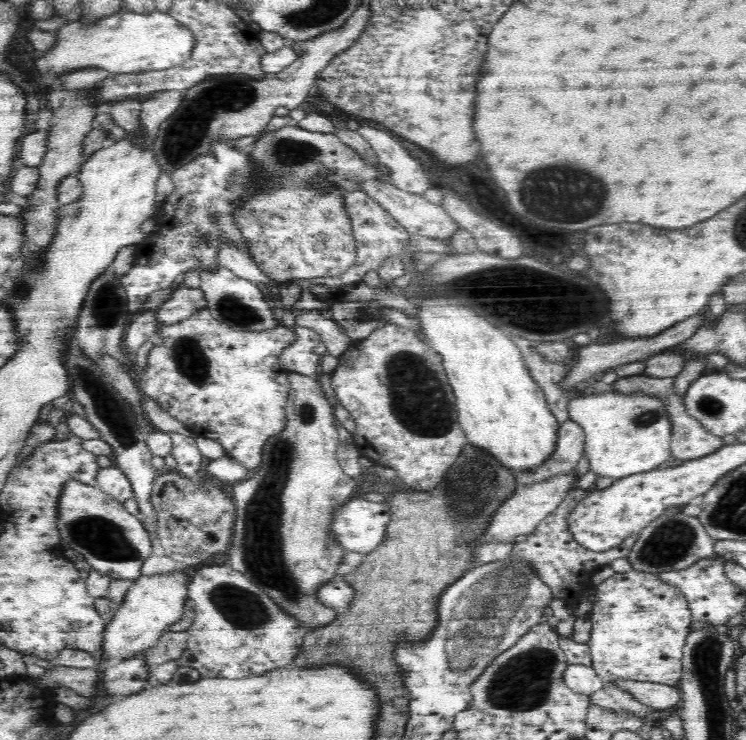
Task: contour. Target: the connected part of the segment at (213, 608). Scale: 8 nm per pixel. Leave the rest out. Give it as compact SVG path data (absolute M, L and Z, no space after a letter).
M214 562L205 563L191 573L190 582L188 582L188 598L196 604L192 609L195 612L195 617L193 623L188 627L188 644L184 654L180 656L180 662L182 666L188 666L188 668L196 668L204 678L230 678L230 680L238 680L238 676L250 676L250 672L264 672L264 670L274 670L274 668L280 668L280 666L286 666L294 654L296 654L296 640L298 637L303 637L306 630L297 624L296 619L289 614L286 614L267 594L264 592L257 584L254 584L253 580L250 580L242 572L234 570L229 564L225 563L222 565L216 564Z

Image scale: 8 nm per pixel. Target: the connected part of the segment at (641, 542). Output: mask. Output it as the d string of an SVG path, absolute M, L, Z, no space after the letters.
M677 513L664 515L653 520L640 532L631 548L628 561L634 570L658 575L670 570L682 570L692 566L702 558L712 558L715 551L715 539L710 538L698 517Z

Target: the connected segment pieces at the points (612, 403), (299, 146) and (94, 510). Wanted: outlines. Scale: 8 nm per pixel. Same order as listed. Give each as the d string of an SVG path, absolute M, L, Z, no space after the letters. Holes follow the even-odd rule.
M609 388L595 392L591 396L575 393L568 404L569 418L576 421L584 430L585 446L583 454L588 457L589 470L597 476L610 476L619 479L642 472L653 471L671 456L673 425L670 422L665 402L642 392L636 394L618 394Z
M296 123L279 130L263 133L248 149L252 163L258 167L255 172L259 190L247 199L237 202L234 215L235 225L242 233L256 266L268 278L279 285L290 280L322 279L338 276L356 264L357 248L350 217L344 208L344 192L354 192L362 180L386 177L391 180L385 166L372 166L366 163L344 144L334 133L310 132ZM320 186L331 186L331 191L322 191Z
M75 480L66 482L62 488L56 529L62 537L62 543L72 548L77 554L82 554L81 558L86 560L94 569L104 576L111 576L113 580L138 580L144 560L152 554L150 533L144 527L144 523L137 518L137 515L130 514L122 503L117 502L104 491Z

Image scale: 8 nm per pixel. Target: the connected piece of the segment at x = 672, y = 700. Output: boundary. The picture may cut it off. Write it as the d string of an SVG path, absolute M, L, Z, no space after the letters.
M626 678L614 679L613 683L652 709L673 710L680 707L680 692L678 692L675 686L658 684L657 682L640 682Z

